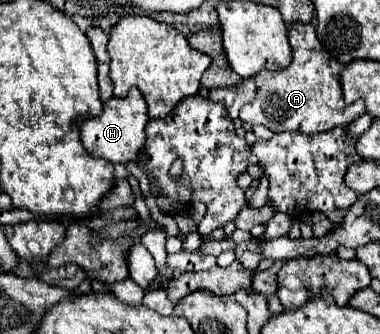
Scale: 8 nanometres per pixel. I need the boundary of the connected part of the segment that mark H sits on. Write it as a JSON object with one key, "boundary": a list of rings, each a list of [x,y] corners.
{"boundary":[[[132,87],[130,93],[124,99],[110,97],[104,101],[104,109],[98,117],[90,117],[80,123],[80,137],[86,147],[86,151],[92,157],[102,157],[112,163],[126,163],[126,161],[136,161],[138,151],[144,145],[144,127],[148,123],[148,109],[144,103],[142,93]]]}

